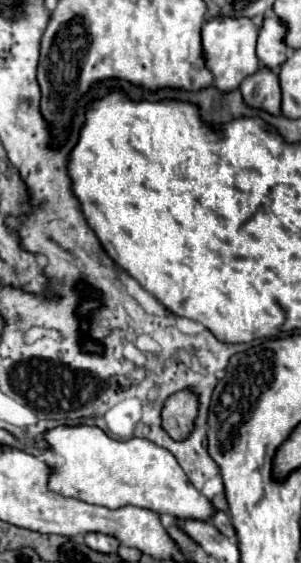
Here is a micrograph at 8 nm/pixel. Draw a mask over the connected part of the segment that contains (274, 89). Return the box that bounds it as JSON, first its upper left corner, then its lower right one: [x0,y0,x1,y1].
[239,67,281,115]

